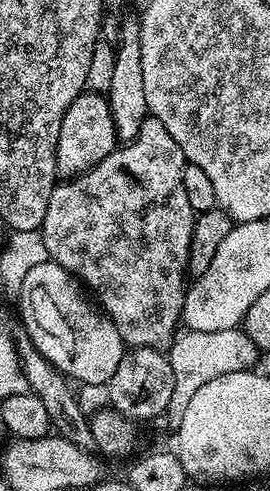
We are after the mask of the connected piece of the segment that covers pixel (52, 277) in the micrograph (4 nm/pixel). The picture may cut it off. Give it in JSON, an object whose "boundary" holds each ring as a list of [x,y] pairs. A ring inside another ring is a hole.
{"boundary":[[[46,260],[39,266],[32,267],[28,275],[24,275],[20,296],[22,321],[26,324],[24,332],[39,349],[40,355],[50,361],[59,372],[65,374],[71,382],[87,381],[90,385],[105,386],[109,382],[110,376],[116,371],[116,367],[120,367],[124,342],[120,331],[116,331],[110,318],[97,304],[90,305],[89,300],[91,301],[91,298],[88,296],[87,290],[83,288],[73,273],[69,273],[54,261]]]}

